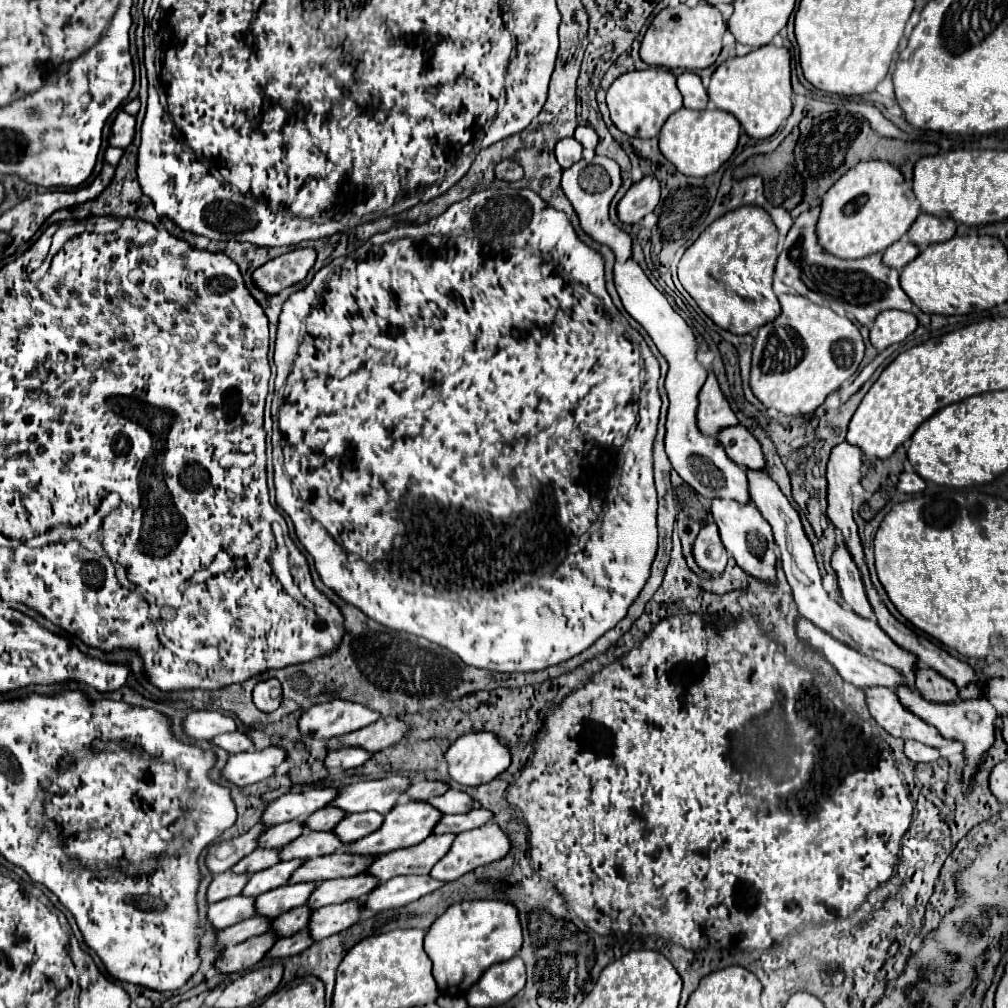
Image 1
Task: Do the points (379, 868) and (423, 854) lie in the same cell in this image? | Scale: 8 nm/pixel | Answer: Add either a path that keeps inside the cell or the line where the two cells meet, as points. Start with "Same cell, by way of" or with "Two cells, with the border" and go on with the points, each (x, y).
Same cell, by way of (398, 858)

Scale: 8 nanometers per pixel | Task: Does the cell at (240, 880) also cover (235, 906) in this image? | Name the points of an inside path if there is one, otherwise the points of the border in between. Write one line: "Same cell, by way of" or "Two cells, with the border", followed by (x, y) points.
Two cells, with the border (209, 904), (214, 904), (218, 901), (223, 901), (224, 899), (229, 899), (230, 897), (235, 897), (236, 895), (242, 894)

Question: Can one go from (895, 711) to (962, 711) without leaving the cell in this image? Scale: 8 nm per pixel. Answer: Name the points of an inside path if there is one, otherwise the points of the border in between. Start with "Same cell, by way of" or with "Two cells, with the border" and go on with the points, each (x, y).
Two cells, with the border (897, 691), (901, 702), (910, 711), (913, 711), (926, 723), (936, 727), (939, 734), (946, 739)

